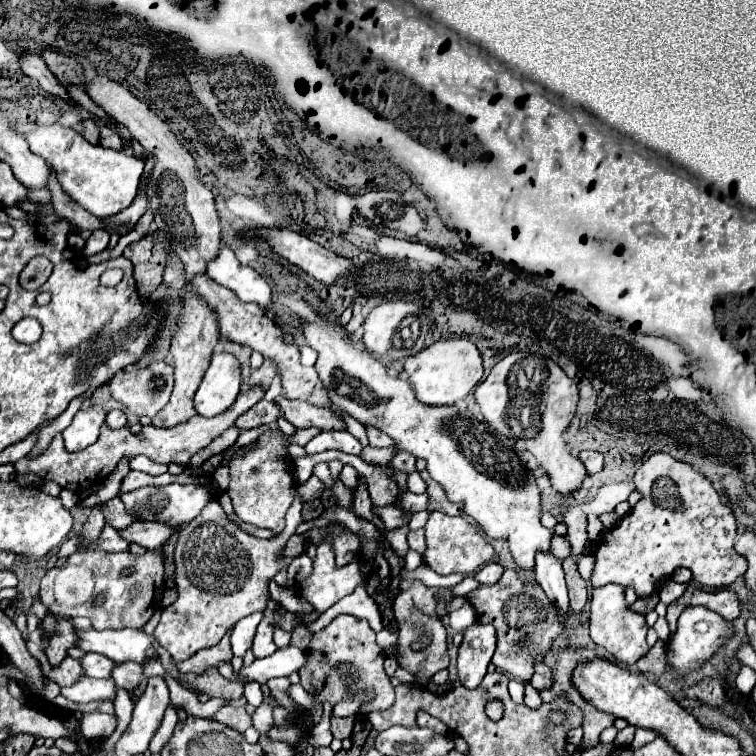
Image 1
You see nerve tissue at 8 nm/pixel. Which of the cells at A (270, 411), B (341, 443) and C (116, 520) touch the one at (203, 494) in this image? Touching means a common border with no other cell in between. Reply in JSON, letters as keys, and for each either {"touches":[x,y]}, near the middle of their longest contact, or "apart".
{"A":"apart","B":"apart","C":{"touches":[126,508]}}

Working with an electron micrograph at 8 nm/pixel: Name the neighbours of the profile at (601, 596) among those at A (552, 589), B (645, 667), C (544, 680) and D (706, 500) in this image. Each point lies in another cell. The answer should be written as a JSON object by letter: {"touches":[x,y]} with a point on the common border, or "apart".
{"A":"apart","B":{"touches":[641,658]},"C":"apart","D":{"touches":[609,583]}}

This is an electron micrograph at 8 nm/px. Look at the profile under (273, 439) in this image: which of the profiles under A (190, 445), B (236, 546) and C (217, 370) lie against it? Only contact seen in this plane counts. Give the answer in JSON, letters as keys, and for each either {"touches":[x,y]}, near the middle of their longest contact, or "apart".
{"A":"apart","B":{"touches":[286,513]},"C":"apart"}

